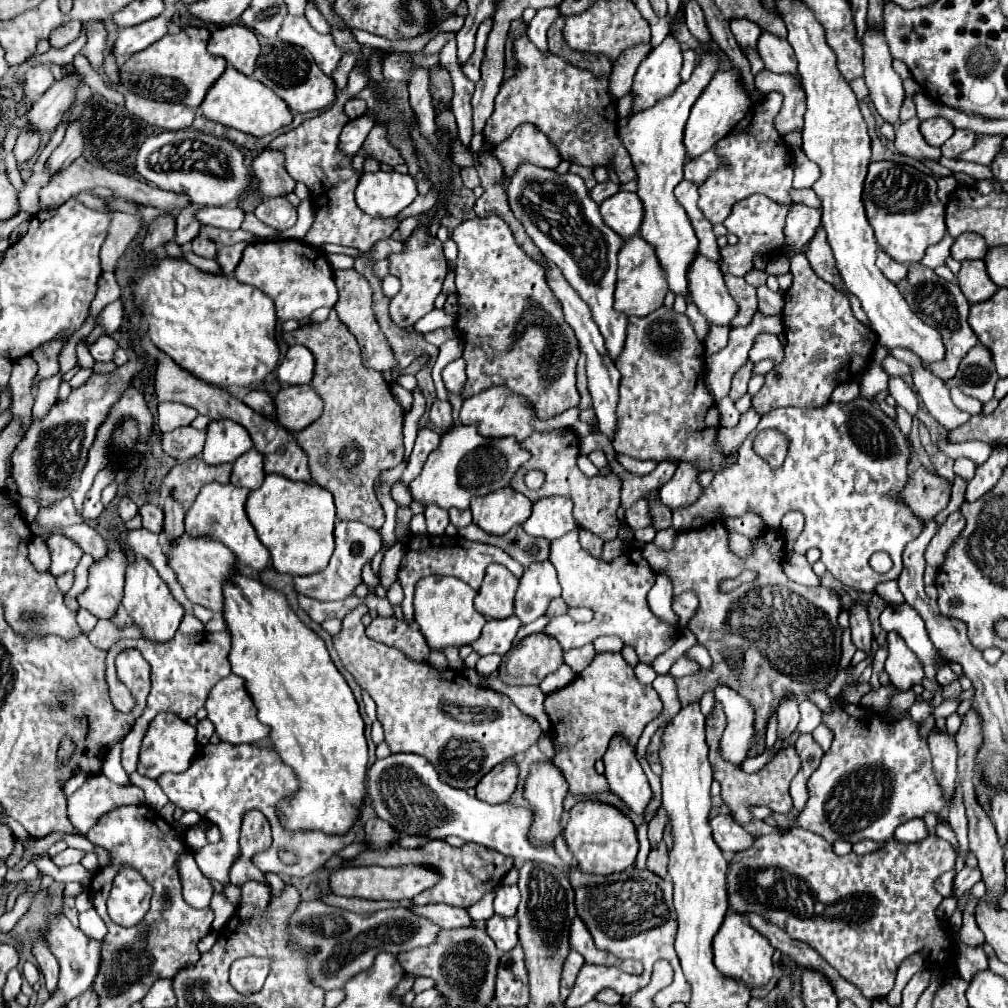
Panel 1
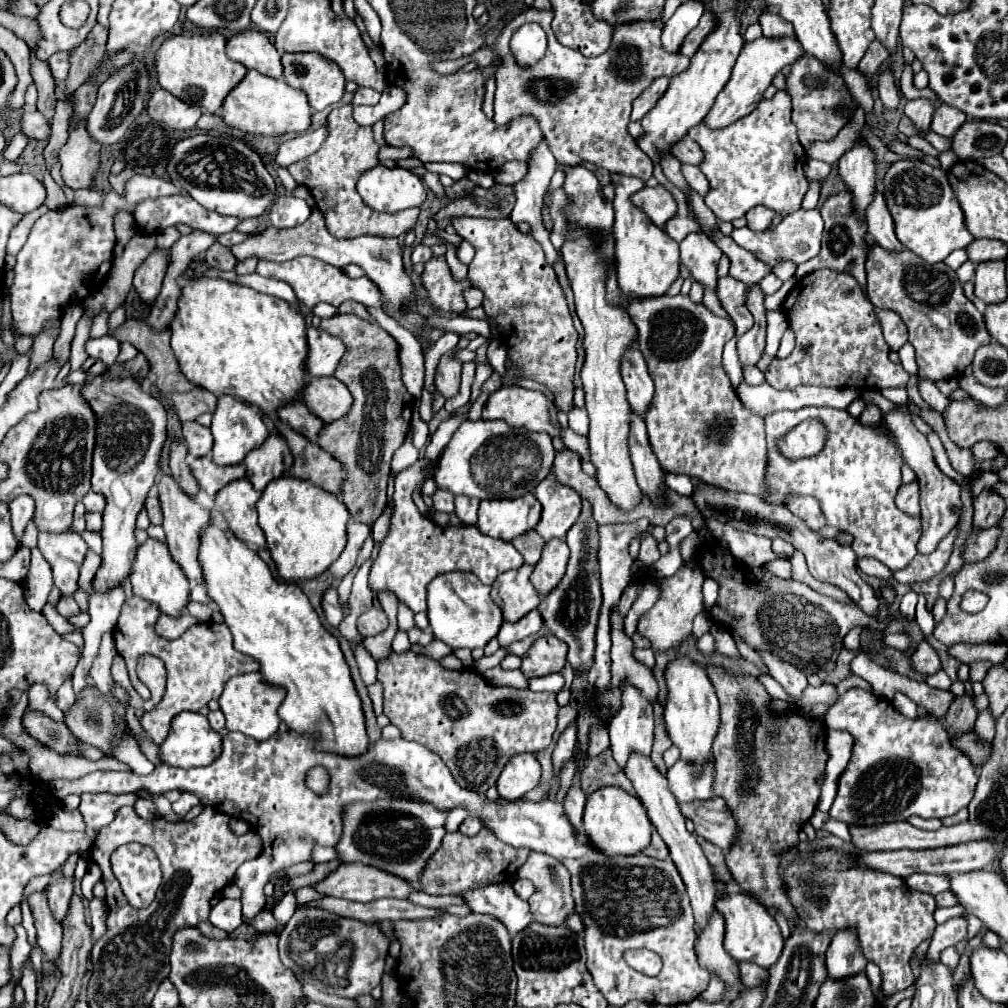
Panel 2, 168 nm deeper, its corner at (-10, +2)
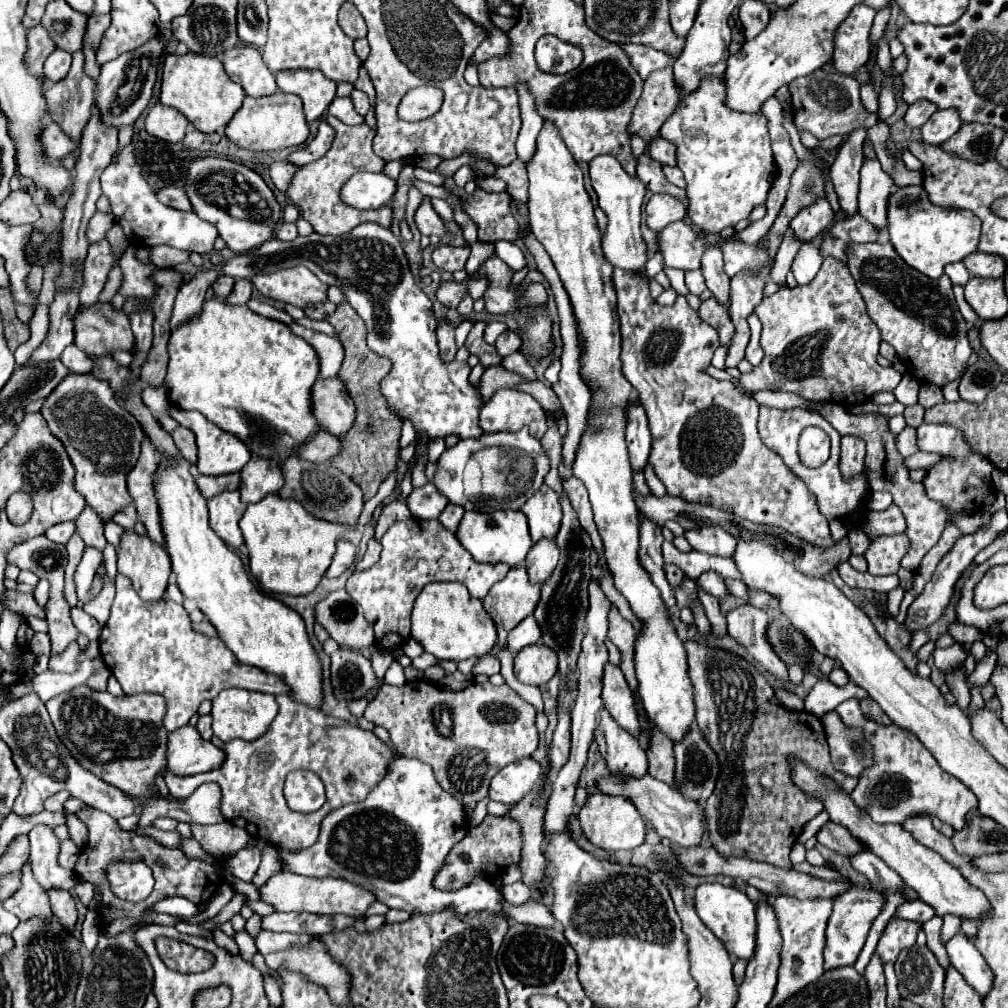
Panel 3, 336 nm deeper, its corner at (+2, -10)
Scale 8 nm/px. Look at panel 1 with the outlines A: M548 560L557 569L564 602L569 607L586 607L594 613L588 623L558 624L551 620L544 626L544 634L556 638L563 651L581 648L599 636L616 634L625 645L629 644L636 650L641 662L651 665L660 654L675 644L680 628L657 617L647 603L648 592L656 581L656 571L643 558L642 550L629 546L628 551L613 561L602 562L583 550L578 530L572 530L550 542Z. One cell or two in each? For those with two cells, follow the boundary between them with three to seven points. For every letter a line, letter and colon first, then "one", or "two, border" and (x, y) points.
A: one

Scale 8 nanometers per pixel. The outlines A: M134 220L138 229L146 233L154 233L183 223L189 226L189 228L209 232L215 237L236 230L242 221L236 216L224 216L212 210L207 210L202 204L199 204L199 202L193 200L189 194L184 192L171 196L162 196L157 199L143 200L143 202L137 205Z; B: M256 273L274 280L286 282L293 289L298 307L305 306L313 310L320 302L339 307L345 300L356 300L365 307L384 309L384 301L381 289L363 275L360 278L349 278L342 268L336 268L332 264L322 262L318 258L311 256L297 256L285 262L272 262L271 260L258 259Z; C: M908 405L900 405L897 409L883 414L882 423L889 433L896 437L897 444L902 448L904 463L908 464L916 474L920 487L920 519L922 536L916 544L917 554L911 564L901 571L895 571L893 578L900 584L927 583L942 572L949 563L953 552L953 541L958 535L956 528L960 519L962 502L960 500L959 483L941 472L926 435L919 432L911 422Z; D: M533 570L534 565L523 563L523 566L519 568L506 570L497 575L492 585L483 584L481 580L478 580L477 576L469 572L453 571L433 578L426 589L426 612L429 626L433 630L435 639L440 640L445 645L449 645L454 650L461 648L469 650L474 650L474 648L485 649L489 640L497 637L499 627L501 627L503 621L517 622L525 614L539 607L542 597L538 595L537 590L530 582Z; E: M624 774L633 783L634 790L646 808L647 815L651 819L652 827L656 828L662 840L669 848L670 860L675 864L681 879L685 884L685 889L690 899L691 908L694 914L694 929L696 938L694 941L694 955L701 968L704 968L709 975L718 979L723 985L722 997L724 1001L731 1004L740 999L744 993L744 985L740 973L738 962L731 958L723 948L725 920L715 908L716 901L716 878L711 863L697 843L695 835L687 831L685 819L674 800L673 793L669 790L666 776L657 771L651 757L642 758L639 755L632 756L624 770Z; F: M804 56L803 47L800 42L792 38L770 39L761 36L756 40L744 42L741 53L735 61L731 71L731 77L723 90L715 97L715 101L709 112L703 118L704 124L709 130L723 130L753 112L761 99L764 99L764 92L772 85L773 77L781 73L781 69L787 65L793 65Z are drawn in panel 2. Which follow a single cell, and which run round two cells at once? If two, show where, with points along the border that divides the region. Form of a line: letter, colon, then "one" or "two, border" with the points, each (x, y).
A: one
B: one
C: two, border (956, 528), (934, 550), (927, 554), (917, 553)
D: two, border (492, 585), (489, 595), (501, 610), (504, 620)
E: two, border (715, 908), (708, 916), (704, 926), (697, 932)
F: one

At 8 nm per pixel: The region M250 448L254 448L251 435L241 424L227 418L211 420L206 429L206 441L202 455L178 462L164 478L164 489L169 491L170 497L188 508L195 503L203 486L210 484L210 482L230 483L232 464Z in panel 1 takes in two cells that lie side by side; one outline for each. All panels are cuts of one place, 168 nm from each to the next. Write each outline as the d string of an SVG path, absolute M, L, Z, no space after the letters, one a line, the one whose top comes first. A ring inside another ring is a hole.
M227 418L211 420L201 457L209 465L233 464L250 448L254 448L251 435L241 424Z
M201 456L178 462L164 478L164 489L170 497L188 508L195 503L203 486L210 482L230 483L232 464L209 465Z

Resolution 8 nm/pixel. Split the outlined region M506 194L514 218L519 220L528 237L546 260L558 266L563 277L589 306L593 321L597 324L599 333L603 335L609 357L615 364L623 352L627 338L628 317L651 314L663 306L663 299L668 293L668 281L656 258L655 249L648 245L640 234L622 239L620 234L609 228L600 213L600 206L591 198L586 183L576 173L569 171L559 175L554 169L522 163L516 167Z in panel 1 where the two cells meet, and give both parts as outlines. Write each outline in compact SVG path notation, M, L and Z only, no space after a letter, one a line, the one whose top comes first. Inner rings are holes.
M522 163L516 167L515 174L512 175L510 183L508 183L506 194L514 218L519 220L528 237L531 238L531 241L546 260L558 266L563 273L563 277L567 279L571 287L577 291L579 297L589 306L593 321L597 324L599 333L603 335L609 357L615 364L619 355L623 352L628 325L628 316L614 308L614 288L618 270L617 255L623 247L624 239L605 224L599 210L600 206L591 198L586 183L576 173L569 171L559 175L554 169L533 166L531 163Z
M640 234L624 239L619 250L616 286L614 288L614 308L629 316L643 317L661 308L668 293L668 281L664 269L656 258L655 249L644 241Z

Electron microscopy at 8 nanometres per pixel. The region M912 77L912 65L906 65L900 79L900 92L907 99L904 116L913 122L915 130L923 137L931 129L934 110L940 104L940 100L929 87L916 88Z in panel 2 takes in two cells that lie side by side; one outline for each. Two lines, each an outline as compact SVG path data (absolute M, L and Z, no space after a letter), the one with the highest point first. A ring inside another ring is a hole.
M906 65L900 79L900 92L902 96L906 98L907 101L919 98L929 99L930 101L932 101L933 105L937 107L940 104L940 100L937 94L935 94L934 91L931 91L929 87L925 89L916 88L915 83L913 83L912 77L912 65Z
M915 99L907 101L904 107L904 116L913 122L917 133L923 137L931 129L935 106L929 99Z

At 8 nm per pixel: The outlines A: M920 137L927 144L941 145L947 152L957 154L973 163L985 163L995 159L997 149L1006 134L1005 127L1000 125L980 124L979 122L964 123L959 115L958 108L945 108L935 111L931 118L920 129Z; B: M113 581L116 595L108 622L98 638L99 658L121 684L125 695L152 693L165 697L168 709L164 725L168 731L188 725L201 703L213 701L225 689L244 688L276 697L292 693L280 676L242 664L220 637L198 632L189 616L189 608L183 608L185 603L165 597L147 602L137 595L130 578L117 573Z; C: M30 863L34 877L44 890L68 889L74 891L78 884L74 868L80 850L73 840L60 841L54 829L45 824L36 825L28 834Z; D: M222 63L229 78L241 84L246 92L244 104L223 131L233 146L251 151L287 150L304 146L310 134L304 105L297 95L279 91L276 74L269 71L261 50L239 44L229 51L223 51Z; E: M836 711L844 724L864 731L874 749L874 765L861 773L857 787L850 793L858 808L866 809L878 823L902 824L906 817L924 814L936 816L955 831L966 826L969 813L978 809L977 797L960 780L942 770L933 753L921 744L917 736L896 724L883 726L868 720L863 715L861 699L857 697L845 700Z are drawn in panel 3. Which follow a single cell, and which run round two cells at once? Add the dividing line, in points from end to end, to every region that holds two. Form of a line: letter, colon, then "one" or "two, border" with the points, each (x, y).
A: two, border (964, 123), (953, 135), (939, 144)
B: one
C: two, border (60, 841), (57, 860), (62, 867), (73, 871)
D: two, border (278, 91), (255, 98), (249, 95), (246, 96)
E: one

